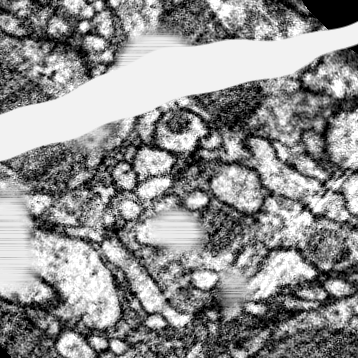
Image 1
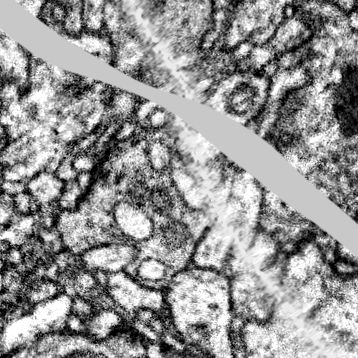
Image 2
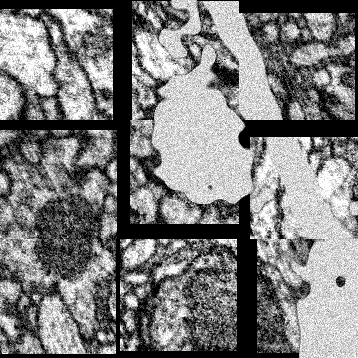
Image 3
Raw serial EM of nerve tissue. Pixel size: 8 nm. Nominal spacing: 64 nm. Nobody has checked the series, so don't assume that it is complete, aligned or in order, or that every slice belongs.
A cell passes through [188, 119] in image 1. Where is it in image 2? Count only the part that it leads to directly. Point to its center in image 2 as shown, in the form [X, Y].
[238, 98]

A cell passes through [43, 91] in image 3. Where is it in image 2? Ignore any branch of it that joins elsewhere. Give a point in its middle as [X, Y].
[283, 350]

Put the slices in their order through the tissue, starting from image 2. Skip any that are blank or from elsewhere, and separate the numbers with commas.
2, 1, 3

